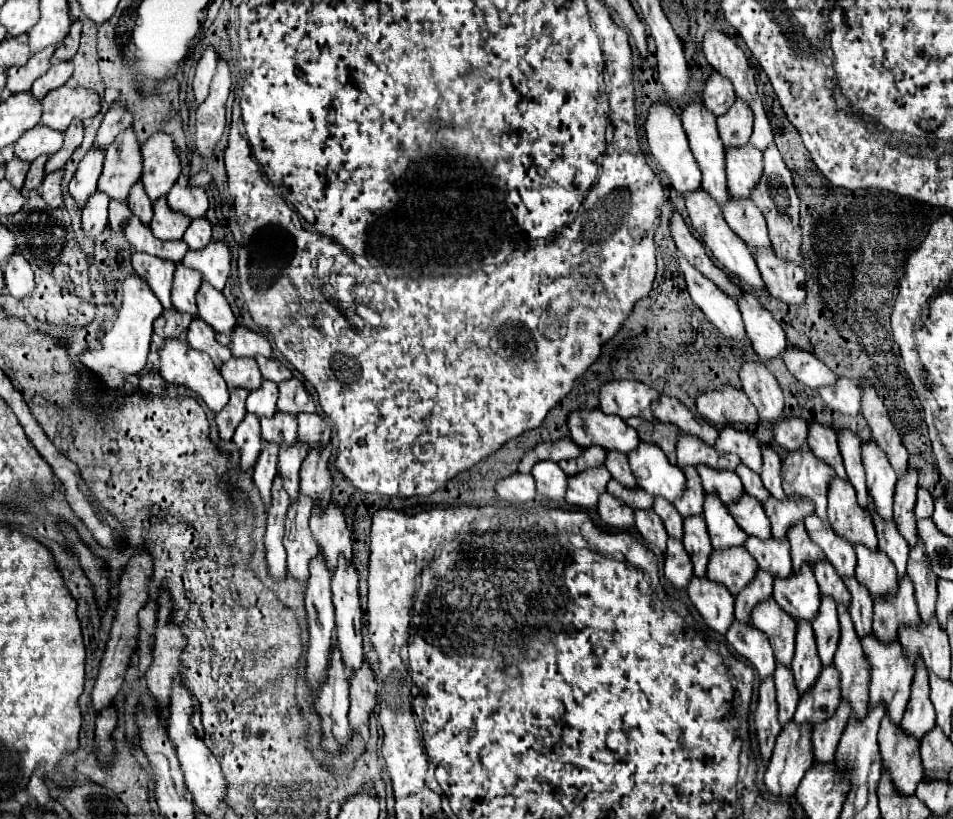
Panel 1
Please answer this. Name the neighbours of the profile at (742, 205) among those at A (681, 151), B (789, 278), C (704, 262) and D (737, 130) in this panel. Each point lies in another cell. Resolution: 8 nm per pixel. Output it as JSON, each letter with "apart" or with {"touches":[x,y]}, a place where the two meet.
{"A":"apart","B":{"touches":[761,247]},"C":"apart","D":"apart"}

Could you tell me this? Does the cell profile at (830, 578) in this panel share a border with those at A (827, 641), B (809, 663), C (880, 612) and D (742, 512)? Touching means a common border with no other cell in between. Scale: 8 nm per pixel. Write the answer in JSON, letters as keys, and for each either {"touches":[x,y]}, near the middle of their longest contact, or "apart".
{"A":{"touches":[830,596]},"B":"apart","C":"apart","D":"apart"}

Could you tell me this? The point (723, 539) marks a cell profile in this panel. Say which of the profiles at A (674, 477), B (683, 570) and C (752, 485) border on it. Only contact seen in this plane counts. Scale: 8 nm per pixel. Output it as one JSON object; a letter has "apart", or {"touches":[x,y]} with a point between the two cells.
{"A":"apart","B":"apart","C":"apart"}

